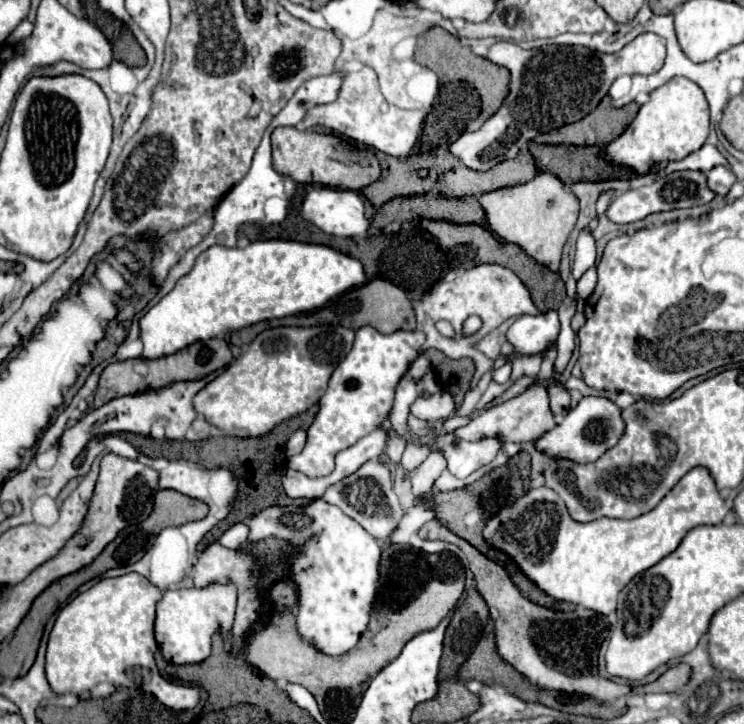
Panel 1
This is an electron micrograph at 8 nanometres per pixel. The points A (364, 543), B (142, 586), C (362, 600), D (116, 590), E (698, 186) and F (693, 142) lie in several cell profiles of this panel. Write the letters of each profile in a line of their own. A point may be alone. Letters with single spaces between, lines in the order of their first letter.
A C
B D
E
F

